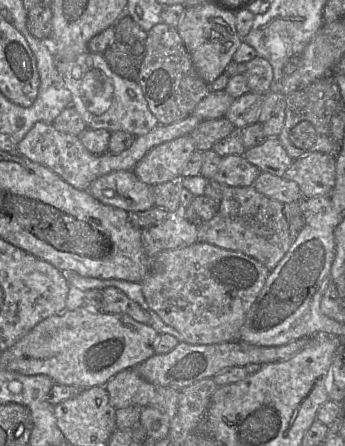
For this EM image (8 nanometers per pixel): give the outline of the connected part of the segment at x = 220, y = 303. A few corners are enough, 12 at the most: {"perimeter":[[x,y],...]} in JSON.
{"perimeter":[[196,242],[140,282],[184,341],[239,340],[270,271]]}

